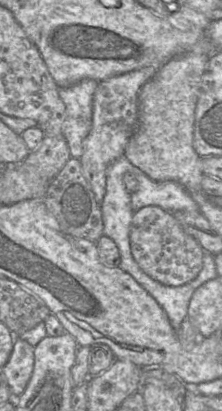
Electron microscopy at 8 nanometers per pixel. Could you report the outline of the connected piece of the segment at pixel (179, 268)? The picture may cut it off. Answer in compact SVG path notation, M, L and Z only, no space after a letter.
M157 206L135 212L130 230L132 255L139 267L155 281L178 287L195 280L203 268L204 249L187 234L171 213Z

